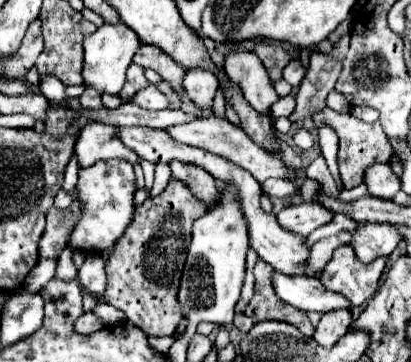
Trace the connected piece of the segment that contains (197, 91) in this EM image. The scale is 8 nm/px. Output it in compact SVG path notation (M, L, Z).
M192 69L192 71L186 71L184 87L192 103L196 103L202 109L210 109L214 93L218 91L218 79L214 77L212 71Z

